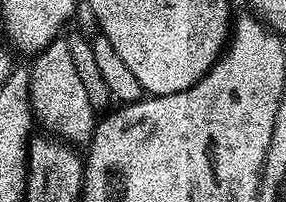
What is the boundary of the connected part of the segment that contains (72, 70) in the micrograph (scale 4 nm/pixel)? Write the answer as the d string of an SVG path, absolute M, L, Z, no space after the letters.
M55 39L53 43L33 58L30 71L30 111L39 126L43 125L47 134L61 137L63 141L82 147L94 136L96 111L88 103L84 83L80 83L72 54L68 52L65 39Z

